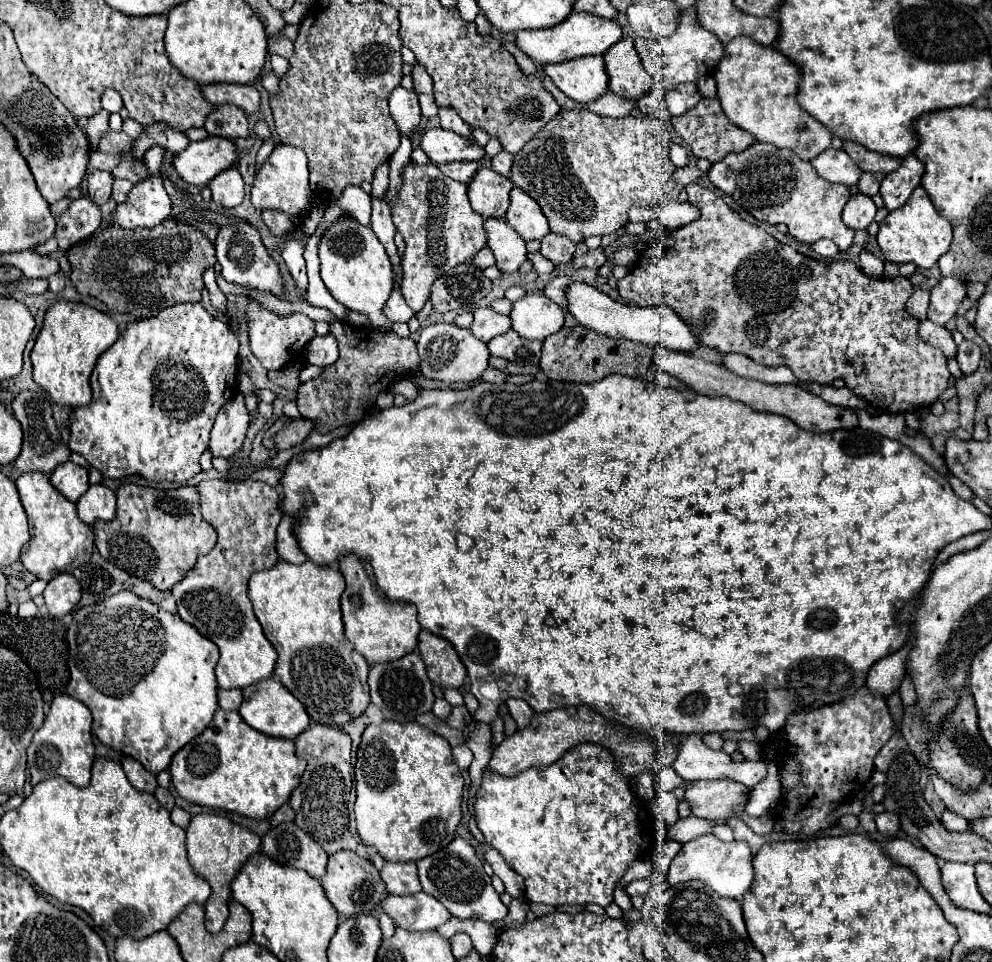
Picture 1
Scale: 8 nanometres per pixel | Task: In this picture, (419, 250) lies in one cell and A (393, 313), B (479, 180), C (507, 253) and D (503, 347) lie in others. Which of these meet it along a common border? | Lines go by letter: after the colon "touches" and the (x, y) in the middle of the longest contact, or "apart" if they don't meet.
A: touches (402, 292)
B: touches (471, 205)
C: touches (485, 233)
D: apart

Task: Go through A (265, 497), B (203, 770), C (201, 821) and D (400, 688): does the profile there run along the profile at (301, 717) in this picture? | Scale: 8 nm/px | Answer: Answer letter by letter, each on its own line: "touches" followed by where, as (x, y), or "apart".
A: touches (256, 682)
B: touches (260, 730)
C: apart
D: apart

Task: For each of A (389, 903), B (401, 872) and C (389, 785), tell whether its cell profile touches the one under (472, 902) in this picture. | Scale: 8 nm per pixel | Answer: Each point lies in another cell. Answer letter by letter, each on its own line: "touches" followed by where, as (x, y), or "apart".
A: touches (437, 900)
B: touches (418, 876)
C: touches (437, 851)

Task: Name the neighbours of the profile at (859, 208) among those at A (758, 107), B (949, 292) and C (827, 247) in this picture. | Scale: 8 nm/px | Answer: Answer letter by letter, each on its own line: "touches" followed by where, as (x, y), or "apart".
A: apart
B: apart
C: apart

